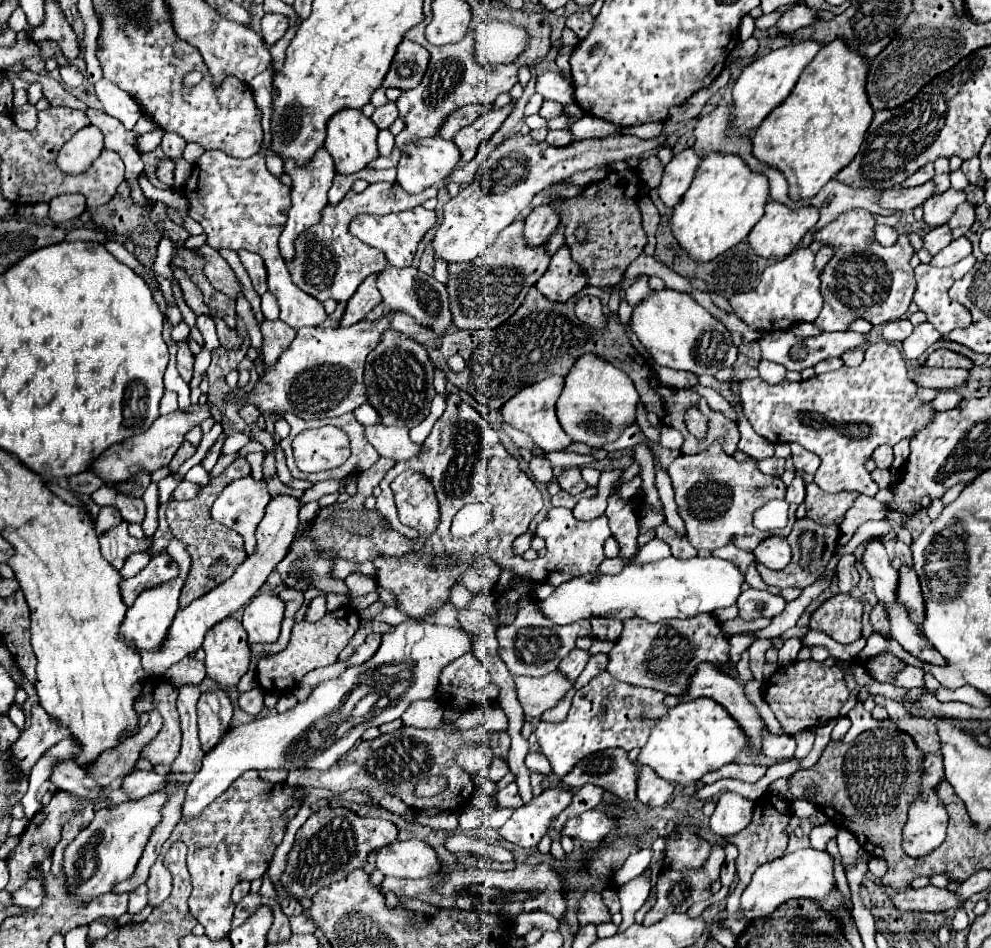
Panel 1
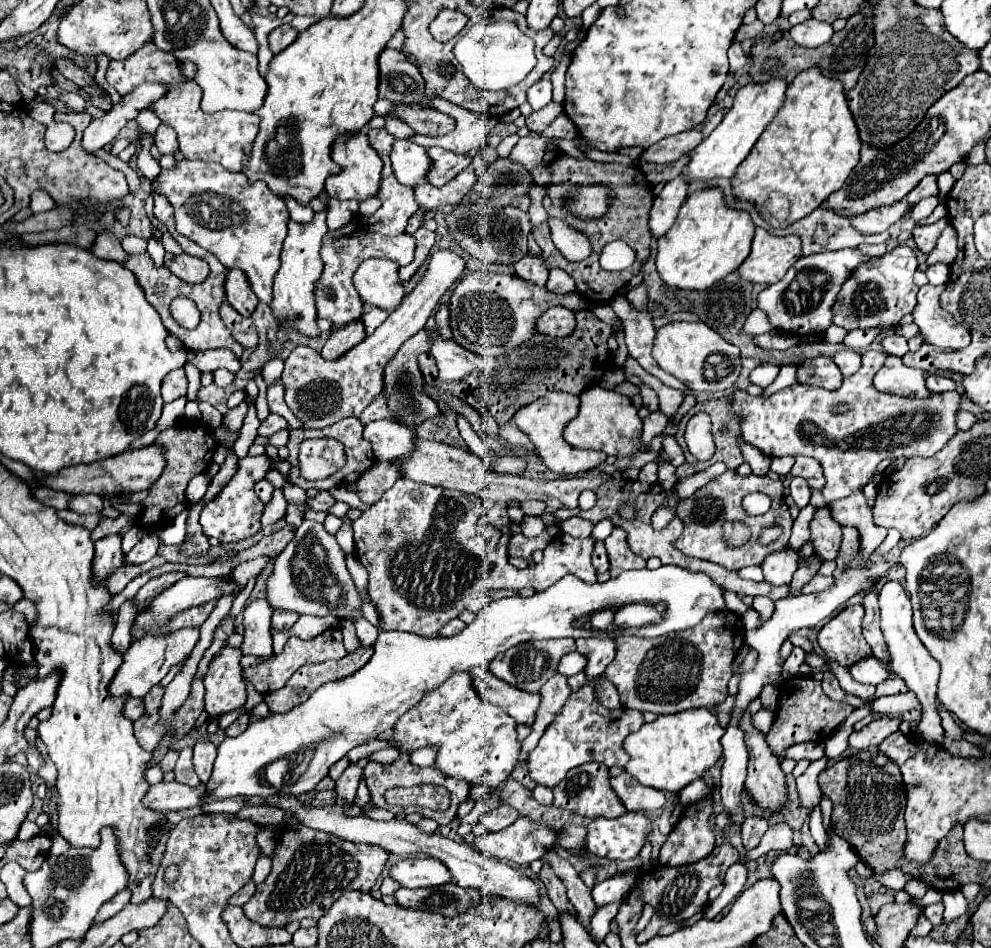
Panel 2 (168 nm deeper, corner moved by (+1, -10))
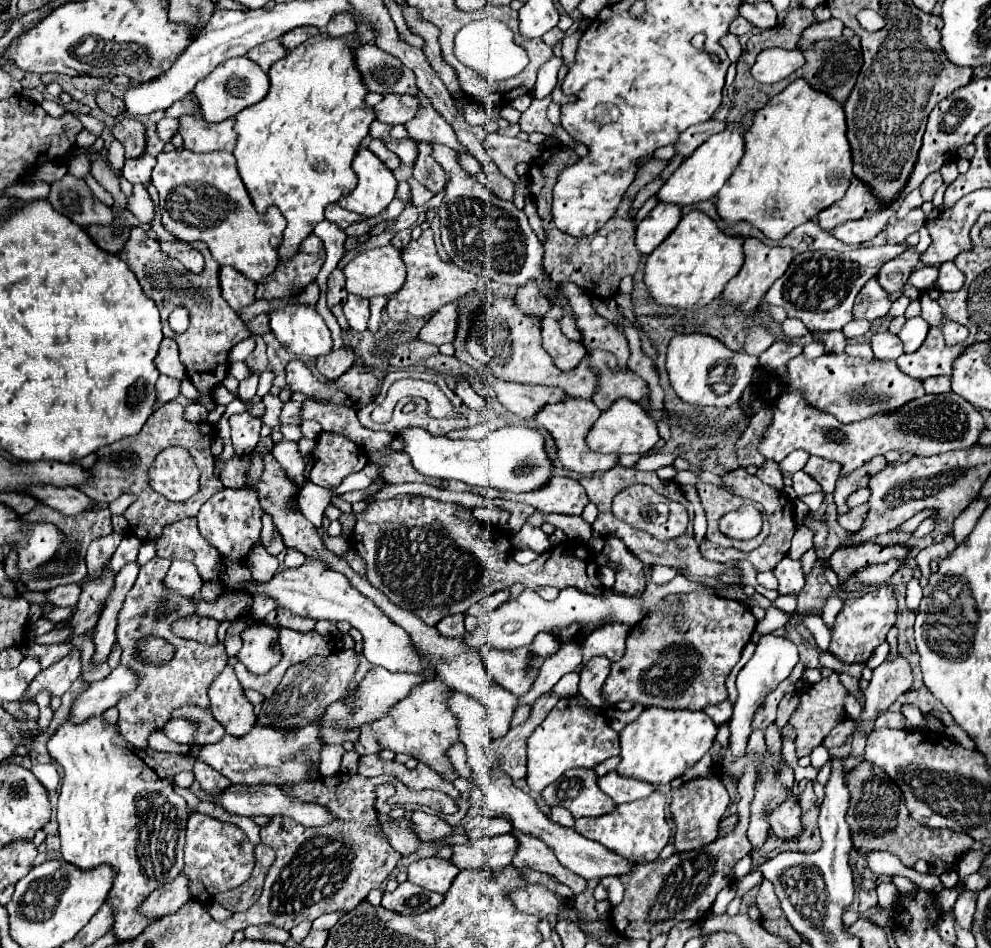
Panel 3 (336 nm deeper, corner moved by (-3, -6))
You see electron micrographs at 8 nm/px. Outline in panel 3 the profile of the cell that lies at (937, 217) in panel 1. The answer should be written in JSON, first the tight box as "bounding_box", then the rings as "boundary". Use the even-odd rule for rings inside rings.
{"bounding_box":[878,246,920,292],"boundary":[[[910,246],[904,254],[896,256],[890,262],[886,262],[880,268],[880,272],[878,272],[878,278],[880,278],[882,288],[886,288],[888,292],[900,290],[906,284],[906,280],[910,278],[910,274],[912,274],[914,266],[918,264],[918,260],[920,260],[920,254],[916,252],[914,246]]]}

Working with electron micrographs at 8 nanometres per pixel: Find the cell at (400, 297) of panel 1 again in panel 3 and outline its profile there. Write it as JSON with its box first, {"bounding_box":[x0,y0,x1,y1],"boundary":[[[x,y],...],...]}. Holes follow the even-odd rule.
{"bounding_box":[342,244,406,298],"boundary":[[[390,244],[360,252],[342,272],[346,276],[346,290],[364,298],[390,298],[406,278],[402,254]]]}

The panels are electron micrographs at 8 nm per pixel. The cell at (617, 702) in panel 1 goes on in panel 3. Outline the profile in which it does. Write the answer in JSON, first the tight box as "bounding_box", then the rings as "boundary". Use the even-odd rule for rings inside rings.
{"bounding_box":[528,696,620,792],"boundary":[[[582,696],[560,698],[556,708],[532,732],[528,740],[528,786],[542,792],[570,768],[594,768],[610,756],[620,754],[620,736],[608,726],[602,712],[594,712]]]}

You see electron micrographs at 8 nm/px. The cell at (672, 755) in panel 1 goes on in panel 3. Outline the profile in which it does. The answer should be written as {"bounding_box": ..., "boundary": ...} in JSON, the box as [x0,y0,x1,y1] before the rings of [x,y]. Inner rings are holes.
{"bounding_box":[616,708,718,784],"boundary":[[[644,708],[644,712],[620,732],[620,764],[616,768],[624,778],[636,778],[650,784],[668,784],[694,766],[714,744],[718,726],[704,710],[666,710]]]}

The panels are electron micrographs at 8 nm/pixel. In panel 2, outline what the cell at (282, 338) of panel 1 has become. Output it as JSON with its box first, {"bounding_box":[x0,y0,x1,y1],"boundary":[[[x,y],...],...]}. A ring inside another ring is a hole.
{"bounding_box":[268,380,302,430],"boundary":[[[278,380],[272,388],[268,388],[268,406],[270,406],[270,412],[280,414],[282,418],[286,418],[286,420],[288,420],[290,430],[298,430],[298,428],[302,428],[302,422],[300,422],[300,420],[290,412],[290,408],[286,408],[282,380]]]}

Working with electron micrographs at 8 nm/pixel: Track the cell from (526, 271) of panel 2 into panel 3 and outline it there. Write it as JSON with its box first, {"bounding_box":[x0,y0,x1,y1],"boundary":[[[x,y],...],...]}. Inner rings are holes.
{"bounding_box":[514,280,552,318],"boundary":[[[530,280],[528,284],[524,284],[524,286],[520,286],[516,290],[516,298],[514,300],[522,308],[522,312],[542,318],[550,310],[552,304],[550,304],[550,300],[546,300],[546,296],[538,288],[540,286],[534,280]]]}

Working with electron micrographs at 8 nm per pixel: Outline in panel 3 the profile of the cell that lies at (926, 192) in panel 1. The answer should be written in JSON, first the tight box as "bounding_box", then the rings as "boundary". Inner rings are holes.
{"bounding_box":[832,206,896,244],"boundary":[[[888,206],[874,216],[844,222],[838,228],[834,228],[832,232],[834,232],[834,236],[838,236],[838,240],[842,240],[846,244],[860,244],[860,242],[872,240],[876,234],[880,234],[884,230],[884,226],[888,224],[888,220],[894,216],[894,212],[896,212],[896,208]]]}

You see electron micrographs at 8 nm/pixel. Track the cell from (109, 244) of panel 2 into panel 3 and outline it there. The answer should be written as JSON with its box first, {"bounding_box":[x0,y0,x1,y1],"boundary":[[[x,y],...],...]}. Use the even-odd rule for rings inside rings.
{"bounding_box":[48,174,114,226],"boundary":[[[70,174],[52,184],[48,200],[54,206],[54,210],[68,216],[74,224],[80,226],[90,226],[90,224],[108,226],[114,220],[112,208],[104,206],[92,194],[92,190],[84,180],[78,180]]]}

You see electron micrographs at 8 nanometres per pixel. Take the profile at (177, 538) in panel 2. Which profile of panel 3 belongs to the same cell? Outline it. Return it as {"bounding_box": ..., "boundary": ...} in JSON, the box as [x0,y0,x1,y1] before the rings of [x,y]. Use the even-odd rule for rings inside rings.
{"bounding_box":[138,538,160,564],"boundary":[[[156,538],[154,542],[150,540],[150,542],[144,542],[142,544],[142,548],[140,548],[140,554],[138,554],[138,564],[146,564],[148,560],[152,560],[154,556],[156,556],[156,542],[158,542],[160,538]]]}

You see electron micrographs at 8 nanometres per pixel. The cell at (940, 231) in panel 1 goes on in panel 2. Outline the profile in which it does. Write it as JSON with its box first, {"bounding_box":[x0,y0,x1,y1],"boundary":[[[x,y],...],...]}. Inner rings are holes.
{"bounding_box":[926,224,958,266],"boundary":[[[948,224],[948,226],[944,228],[944,232],[940,234],[936,248],[928,254],[926,264],[928,264],[928,266],[938,264],[938,262],[952,264],[954,258],[956,258],[956,254],[958,254],[958,246],[956,246],[956,230]]]}

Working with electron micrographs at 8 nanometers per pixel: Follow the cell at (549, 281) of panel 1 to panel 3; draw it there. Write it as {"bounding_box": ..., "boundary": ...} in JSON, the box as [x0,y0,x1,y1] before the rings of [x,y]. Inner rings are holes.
{"bounding_box":[542,306,586,370],"boundary":[[[552,306],[550,312],[542,318],[542,346],[552,356],[554,364],[560,370],[572,370],[584,358],[586,348],[584,344],[570,340],[560,330],[562,316],[564,316],[564,310],[560,306]]]}

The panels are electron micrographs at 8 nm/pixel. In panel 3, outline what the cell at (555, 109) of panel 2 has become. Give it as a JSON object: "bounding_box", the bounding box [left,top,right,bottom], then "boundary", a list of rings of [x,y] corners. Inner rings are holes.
{"bounding_box":[520,100,575,145],"boundary":[[[532,100],[530,108],[522,114],[520,118],[520,128],[528,134],[532,132],[542,132],[546,136],[553,135],[557,137],[564,145],[575,142],[575,140],[562,128],[561,125],[555,126],[550,124],[546,118],[546,110],[552,100]]]}

